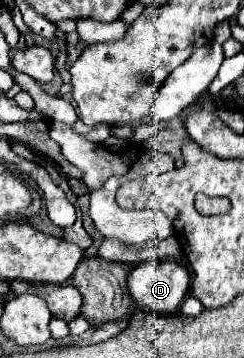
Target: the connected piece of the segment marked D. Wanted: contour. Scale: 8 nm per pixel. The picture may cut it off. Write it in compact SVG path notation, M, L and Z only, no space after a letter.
M156 260L156 262L138 264L128 278L128 286L130 286L130 294L134 298L134 304L138 308L148 308L157 314L174 314L180 308L184 296L188 294L190 276L182 264L176 264L172 260L170 262Z

